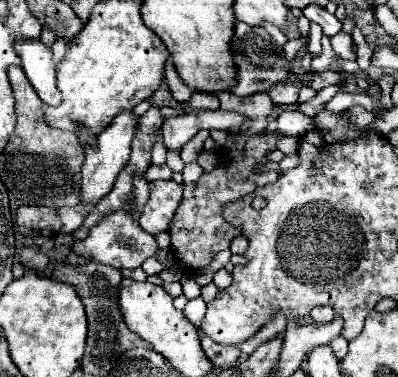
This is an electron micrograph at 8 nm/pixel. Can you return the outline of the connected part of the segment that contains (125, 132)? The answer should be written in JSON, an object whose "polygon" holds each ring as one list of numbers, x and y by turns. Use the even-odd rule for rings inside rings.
{"polygon":[[123,112,123,114,115,116,115,120,97,136,97,146,87,146,85,148,85,162,83,162,83,168,81,168,81,174,83,174,81,202,83,204,99,202,101,198,107,196,107,192,111,192,117,174,129,162,131,138,135,134,135,126,137,126,137,118,133,116,133,112]]}

